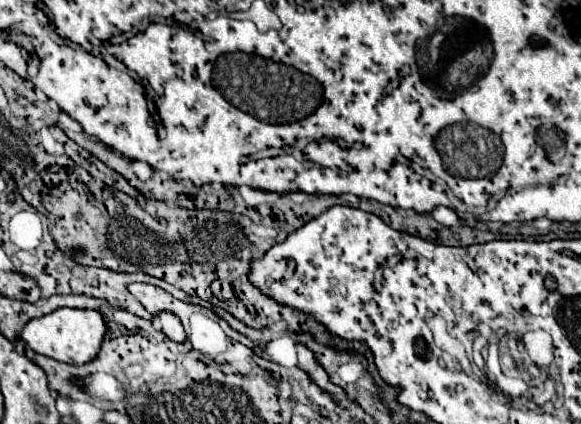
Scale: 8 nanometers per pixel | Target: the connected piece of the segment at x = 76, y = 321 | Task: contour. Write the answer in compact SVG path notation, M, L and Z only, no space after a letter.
M56 309L54 313L28 321L20 333L20 339L24 341L26 349L32 349L38 355L46 355L54 361L62 361L70 365L82 365L96 357L104 335L106 335L106 323L102 321L102 315L98 311Z

